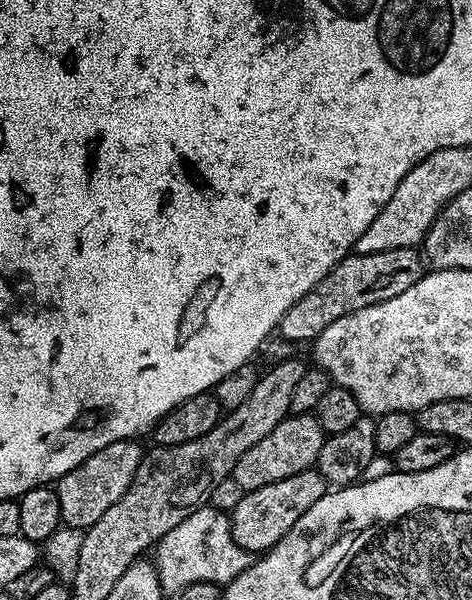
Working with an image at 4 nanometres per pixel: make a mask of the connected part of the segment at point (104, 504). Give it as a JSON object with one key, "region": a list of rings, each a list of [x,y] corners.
{"region":[[[121,439],[88,457],[88,461],[81,463],[76,469],[69,471],[65,477],[57,480],[56,490],[60,497],[60,513],[63,524],[68,528],[79,527],[85,529],[100,521],[120,497],[132,485],[136,477],[136,469],[140,469],[140,463],[144,454],[141,442],[134,439]]]}

